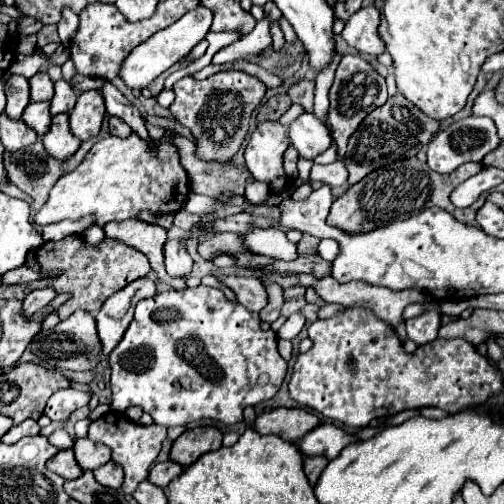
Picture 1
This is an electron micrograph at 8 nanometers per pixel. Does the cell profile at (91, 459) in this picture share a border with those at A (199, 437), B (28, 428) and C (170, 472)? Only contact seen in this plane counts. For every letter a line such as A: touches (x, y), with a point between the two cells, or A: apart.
A: apart
B: apart
C: apart

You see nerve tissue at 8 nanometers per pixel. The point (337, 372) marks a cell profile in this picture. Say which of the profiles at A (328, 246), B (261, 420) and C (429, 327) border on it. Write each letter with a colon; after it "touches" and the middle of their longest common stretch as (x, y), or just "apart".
A: apart
B: touches (317, 414)
C: touches (429, 342)

